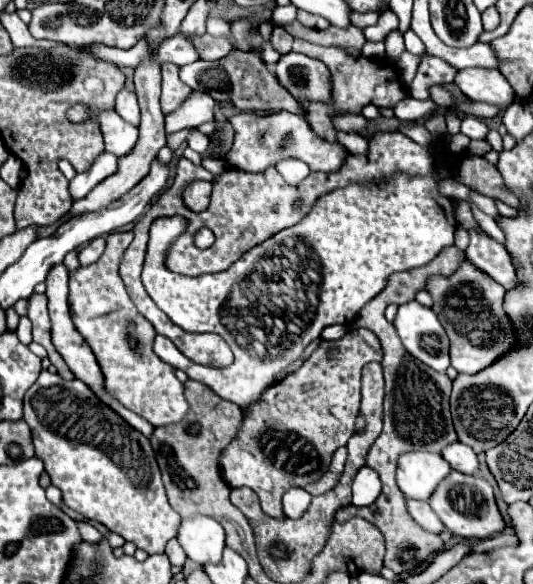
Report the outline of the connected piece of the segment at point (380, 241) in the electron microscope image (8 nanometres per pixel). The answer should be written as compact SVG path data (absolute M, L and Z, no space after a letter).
M446 150L438 152L436 154L436 170L434 174L426 176L426 178L420 178L420 176L406 176L406 174L394 174L386 184L364 184L364 186L346 186L346 188L336 188L328 194L324 194L316 204L314 208L310 210L310 214L296 226L290 226L286 230L280 230L278 234L270 236L268 240L264 240L262 244L254 246L252 250L248 250L240 260L236 260L228 270L222 270L222 272L216 272L216 274L204 274L204 276L196 276L196 278L190 278L190 276L182 276L182 274L176 274L176 272L170 272L166 268L166 254L170 248L170 244L174 240L178 240L184 232L186 232L186 226L188 226L188 220L184 216L164 216L164 218L156 218L150 226L150 242L148 242L148 250L146 250L146 260L144 260L144 268L142 268L142 284L146 288L146 292L150 294L150 298L156 302L156 306L168 314L168 318L178 324L180 328L188 330L188 332L216 332L220 334L232 348L234 352L234 364L232 366L226 366L226 368L210 368L210 366L198 366L194 364L192 360L188 360L168 338L164 336L156 336L154 340L154 352L160 360L164 360L166 364L170 364L172 368L180 368L188 374L188 378L192 380L198 380L202 384L206 384L208 388L212 388L220 398L224 400L230 400L234 404L238 404L242 410L250 410L252 404L258 404L262 400L262 394L272 386L276 384L276 378L278 374L282 374L292 362L296 362L306 346L316 340L320 336L320 332L326 328L326 326L332 326L332 324L344 324L344 326L350 326L354 322L354 318L358 316L358 312L384 288L386 284L386 276L390 276L390 272L400 272L400 270L410 270L410 268L418 268L422 264L428 264L444 246L450 246L454 244L454 230L456 230L456 218L454 218L454 204L450 198L444 198L440 192L438 192L438 182L444 178L444 170L454 170L454 164L456 164L456 156L454 154L448 154Z

